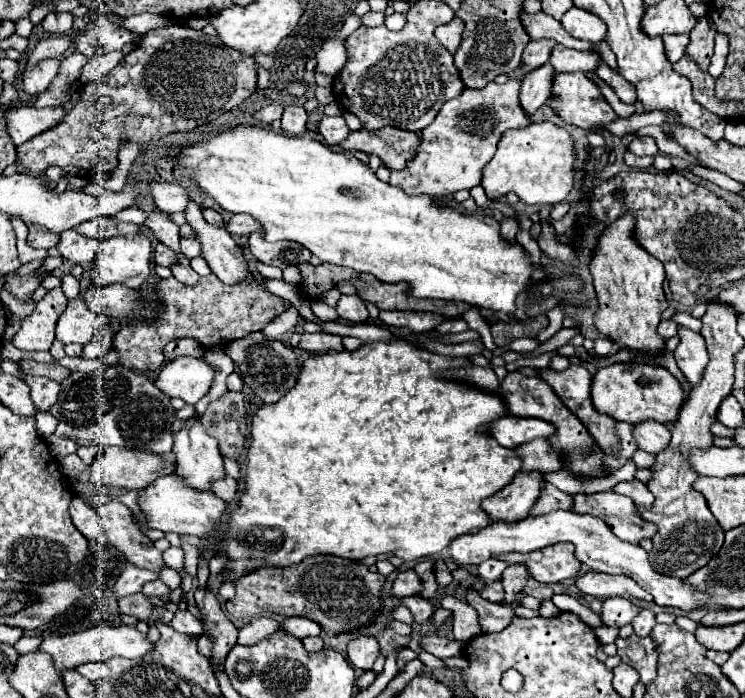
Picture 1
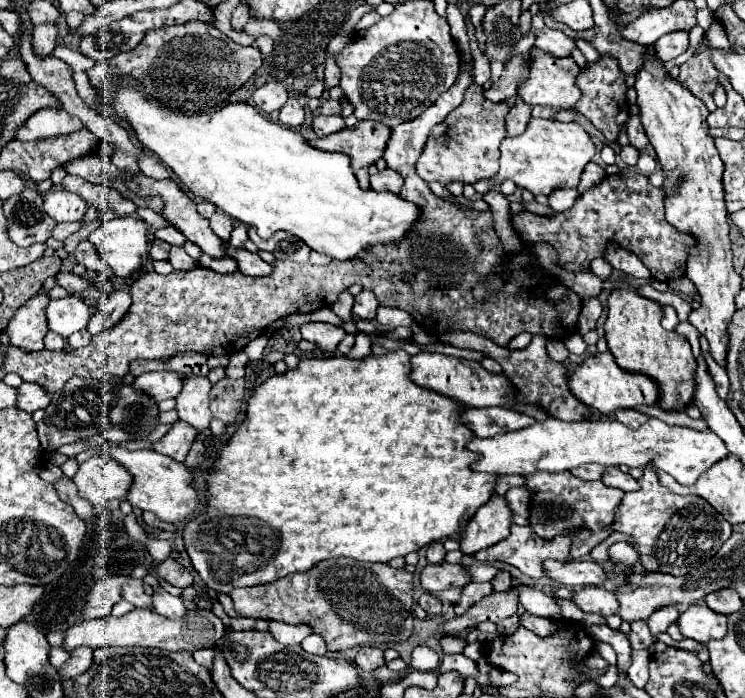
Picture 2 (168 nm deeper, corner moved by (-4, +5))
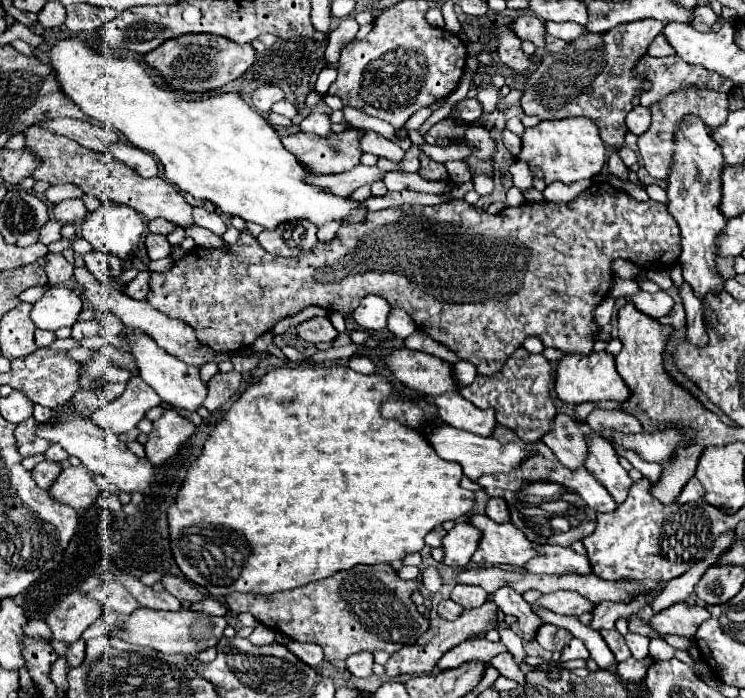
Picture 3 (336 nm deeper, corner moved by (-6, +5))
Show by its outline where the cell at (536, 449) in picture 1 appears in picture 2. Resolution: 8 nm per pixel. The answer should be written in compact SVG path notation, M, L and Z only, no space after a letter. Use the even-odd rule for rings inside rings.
M546 419L546 421L536 421L532 427L520 429L520 431L510 431L510 433L500 433L488 439L474 437L466 449L474 451L480 455L476 463L470 465L472 471L480 473L494 473L494 475L530 475L532 471L550 471L550 473L560 473L568 471L572 467L584 465L584 463L600 463L600 465L628 465L628 467L646 467L654 465L668 475L672 475L680 485L690 487L696 483L696 479L718 459L724 459L728 455L724 441L712 433L712 431L696 431L688 427L670 427L658 419L648 419L640 429L630 429L624 427L618 421L602 421L602 419L586 419L578 423L566 423L558 419Z

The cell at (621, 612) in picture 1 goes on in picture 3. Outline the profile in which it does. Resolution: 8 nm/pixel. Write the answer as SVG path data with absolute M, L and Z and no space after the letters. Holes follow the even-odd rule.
M576 591L548 593L542 599L538 599L534 605L546 607L546 609L560 613L560 615L576 615L576 617L580 617L582 613L592 613L596 607L594 603L590 603L590 599L586 599L584 595L578 595Z

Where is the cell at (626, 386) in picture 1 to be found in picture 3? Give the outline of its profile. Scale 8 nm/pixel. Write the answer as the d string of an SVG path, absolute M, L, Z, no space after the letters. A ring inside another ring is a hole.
M606 351L602 353L590 353L586 357L582 355L564 355L556 369L556 393L562 401L580 405L580 403L596 403L604 399L614 399L624 403L630 399L630 389L626 387L624 379L618 375L614 367L614 357Z

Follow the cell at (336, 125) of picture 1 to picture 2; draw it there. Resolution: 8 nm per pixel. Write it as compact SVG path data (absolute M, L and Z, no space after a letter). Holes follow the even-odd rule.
M316 115L312 119L312 129L318 137L326 137L326 135L332 135L332 133L344 129L344 119L342 119L342 115L332 115L332 117Z

